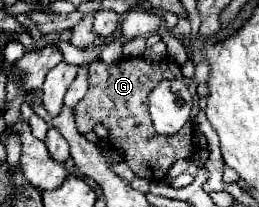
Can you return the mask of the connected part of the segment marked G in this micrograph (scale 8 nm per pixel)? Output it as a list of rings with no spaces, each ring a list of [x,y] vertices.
[[[136,57],[136,59],[120,59],[114,65],[106,65],[104,61],[92,61],[88,65],[88,93],[86,97],[74,107],[74,117],[80,133],[92,131],[94,123],[100,121],[108,129],[108,141],[114,145],[116,151],[122,153],[128,167],[144,179],[160,181],[174,161],[188,159],[196,151],[192,143],[192,129],[194,129],[194,117],[198,113],[198,95],[196,95],[196,79],[186,79],[188,89],[194,95],[194,105],[190,119],[176,135],[158,135],[152,127],[152,119],[148,113],[148,93],[154,85],[162,79],[176,79],[173,73],[178,73],[178,79],[184,79],[180,67],[174,59],[162,59],[158,63],[152,63],[148,59]]]

